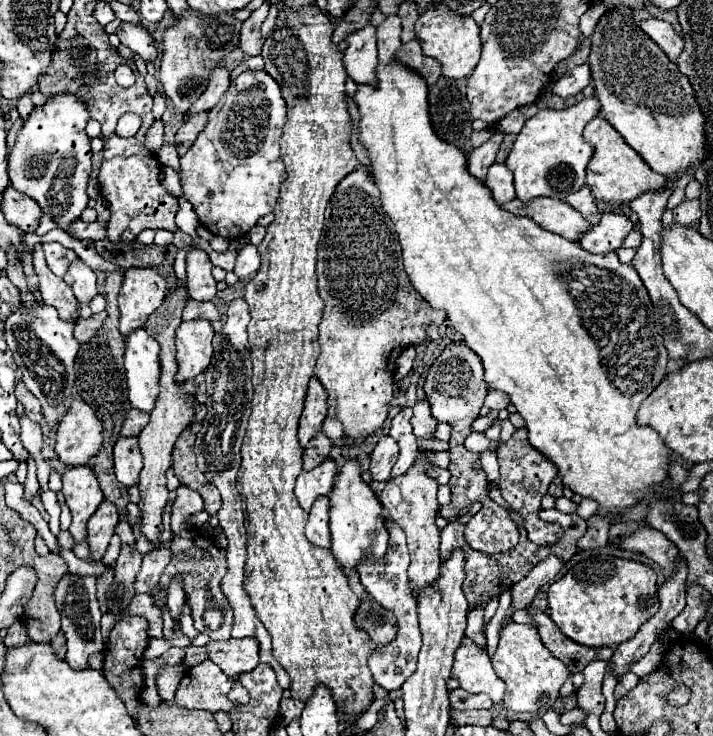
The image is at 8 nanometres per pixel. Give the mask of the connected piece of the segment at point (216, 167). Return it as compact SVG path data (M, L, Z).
M245 70L241 72L229 90L221 96L219 104L211 108L207 126L197 136L195 144L181 156L179 178L185 198L193 204L199 222L213 234L235 240L249 232L257 220L275 208L279 188L287 178L283 160L279 156L279 136L285 124L285 100L281 96L279 84L265 70Z

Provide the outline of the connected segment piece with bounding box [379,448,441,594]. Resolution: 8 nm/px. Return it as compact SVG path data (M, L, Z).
M417 450L417 458L413 466L395 478L389 478L385 482L385 488L379 496L381 504L391 512L393 520L403 528L407 536L407 546L411 554L411 566L409 566L409 578L411 578L411 590L417 594L423 586L431 584L435 576L439 576L439 528L435 526L435 516L439 512L439 502L437 502L437 480L433 480L427 470L435 468L431 464L431 450Z

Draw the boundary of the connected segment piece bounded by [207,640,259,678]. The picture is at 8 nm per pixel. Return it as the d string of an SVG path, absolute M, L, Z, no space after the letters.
M249 642L249 648L207 648L209 658L231 678L237 678L241 672L249 672L259 664L259 644Z

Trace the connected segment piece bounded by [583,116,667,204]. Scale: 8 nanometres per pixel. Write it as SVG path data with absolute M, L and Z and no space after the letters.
M595 116L595 120L591 120L583 130L583 136L595 148L595 156L587 164L587 186L591 188L597 200L609 204L619 204L619 202L629 204L641 192L659 190L667 182L665 176L653 172L649 164L645 164L645 160L621 138L621 134L605 118Z

